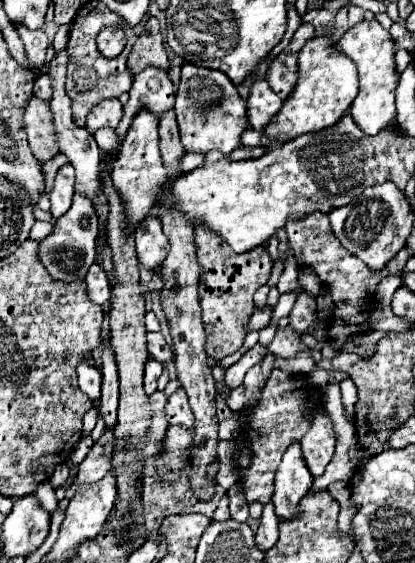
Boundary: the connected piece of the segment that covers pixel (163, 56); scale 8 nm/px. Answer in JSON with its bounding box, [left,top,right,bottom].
[127,16,169,74]

